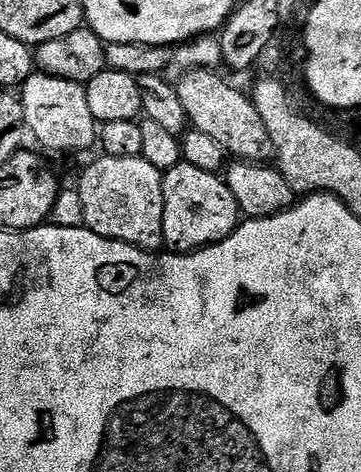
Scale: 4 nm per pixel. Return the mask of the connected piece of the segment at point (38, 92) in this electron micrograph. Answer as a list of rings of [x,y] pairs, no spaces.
[[[33,73],[24,82],[19,92],[24,106],[24,126],[44,147],[52,151],[84,151],[87,147],[95,148],[98,143],[98,124],[94,113],[90,113],[90,101],[86,101],[86,93],[81,84],[66,81],[62,77],[50,77],[43,73]]]

